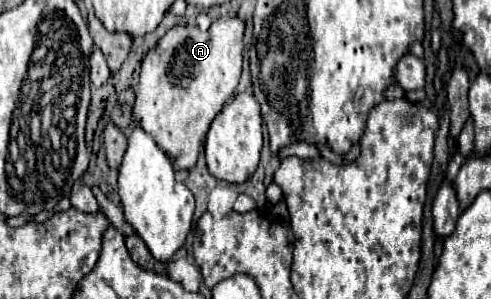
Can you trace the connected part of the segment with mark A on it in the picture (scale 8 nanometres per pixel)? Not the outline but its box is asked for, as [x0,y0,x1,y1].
[133,16,245,170]

